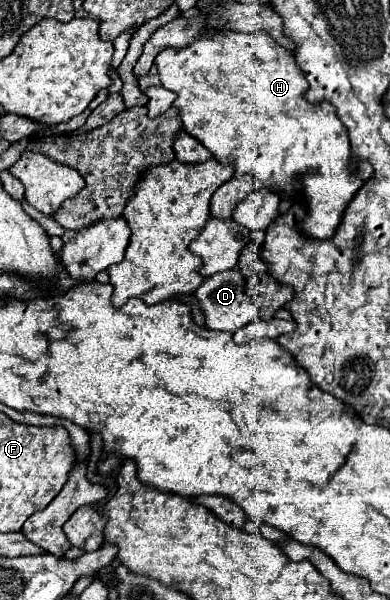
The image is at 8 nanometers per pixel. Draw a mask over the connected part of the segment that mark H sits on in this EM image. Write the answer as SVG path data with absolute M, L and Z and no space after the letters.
M221 30L213 36L199 36L185 48L163 50L155 58L161 82L167 90L177 94L173 102L179 108L183 128L187 134L197 138L219 162L233 164L235 176L253 174L255 188L269 188L273 192L285 190L293 198L293 178L305 174L303 182L303 202L307 204L307 218L299 228L313 238L331 238L335 234L343 210L353 200L355 192L373 174L369 162L361 162L357 172L351 172L351 144L345 126L339 122L335 108L331 104L307 104L303 92L307 90L307 80L295 64L293 54L279 46L267 32L241 34L233 30Z

